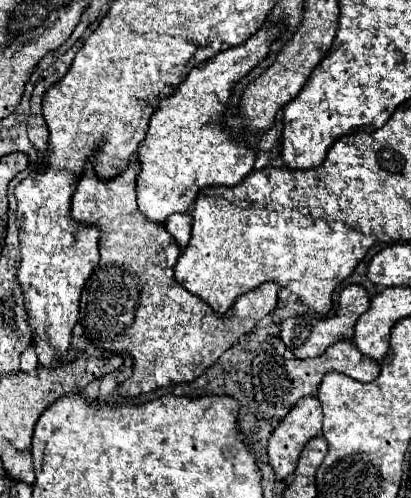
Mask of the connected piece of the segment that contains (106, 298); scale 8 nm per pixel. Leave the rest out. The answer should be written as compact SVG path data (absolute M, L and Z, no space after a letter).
M133 160L115 178L105 180L99 178L93 164L87 162L71 204L73 218L99 224L101 228L101 238L99 238L101 260L99 266L89 276L89 280L85 282L85 288L81 292L79 322L85 328L85 336L101 348L97 350L101 356L129 352L133 358L133 374L117 390L113 390L113 376L101 378L99 398L107 404L143 404L163 396L163 386L167 386L169 394L197 398L199 390L195 378L203 374L209 366L213 366L225 350L229 350L243 334L251 332L255 324L261 318L265 318L269 312L273 312L277 306L279 286L275 282L265 282L259 288L239 296L225 314L215 314L209 304L205 304L201 298L193 296L181 284L177 284L173 276L173 262L179 258L181 248L175 242L175 238L165 230L163 224L151 222L143 218L143 214L139 212L137 192L135 192L139 170L141 170L139 160Z

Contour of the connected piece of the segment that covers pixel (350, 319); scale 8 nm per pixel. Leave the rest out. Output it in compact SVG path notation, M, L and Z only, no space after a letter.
M351 284L341 292L339 298L339 310L333 316L323 316L323 318L311 318L307 320L307 338L301 340L301 316L291 316L287 320L281 322L281 340L285 342L285 346L293 352L293 356L297 358L315 358L321 356L331 344L335 344L337 340L351 340L353 338L353 328L357 318L369 310L369 296L367 290L363 286Z

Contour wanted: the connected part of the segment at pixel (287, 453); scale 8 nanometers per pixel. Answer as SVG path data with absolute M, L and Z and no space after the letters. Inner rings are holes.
M307 396L295 404L295 408L279 422L269 438L269 464L279 480L289 478L295 468L303 446L321 434L323 410L315 396Z

